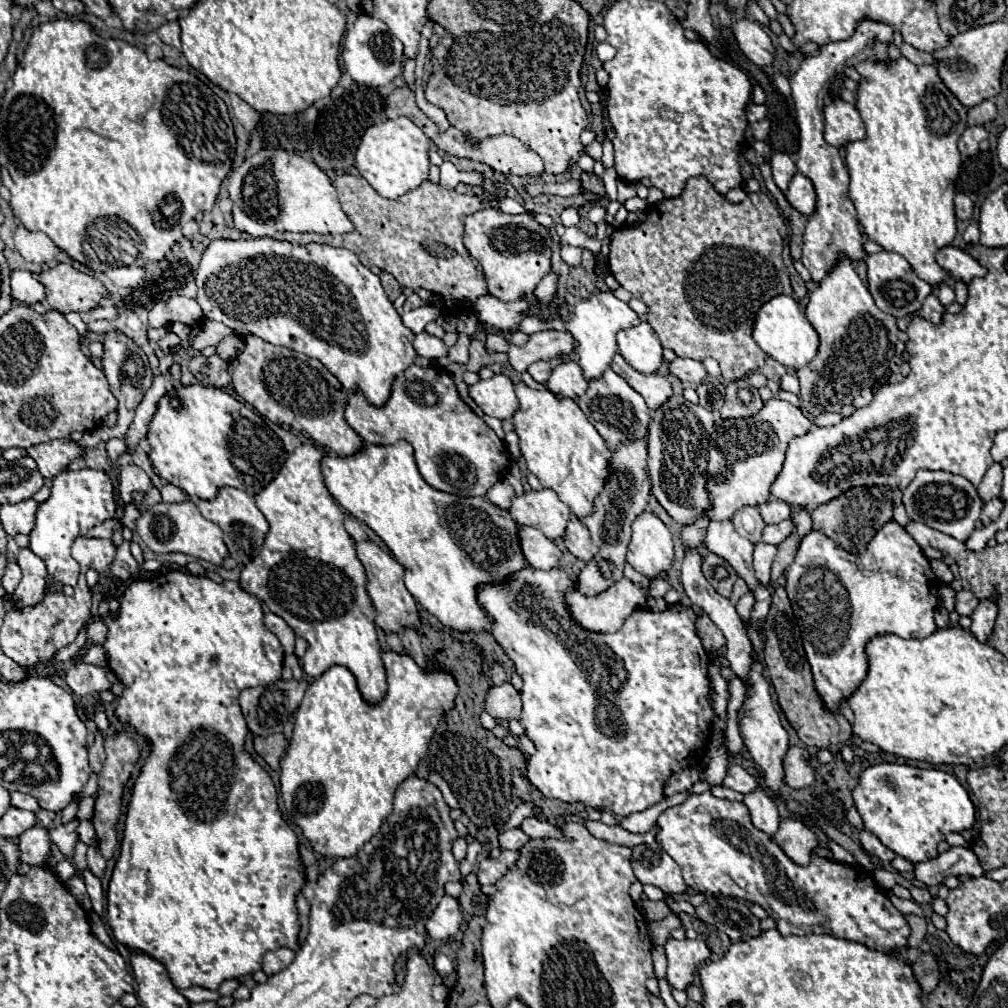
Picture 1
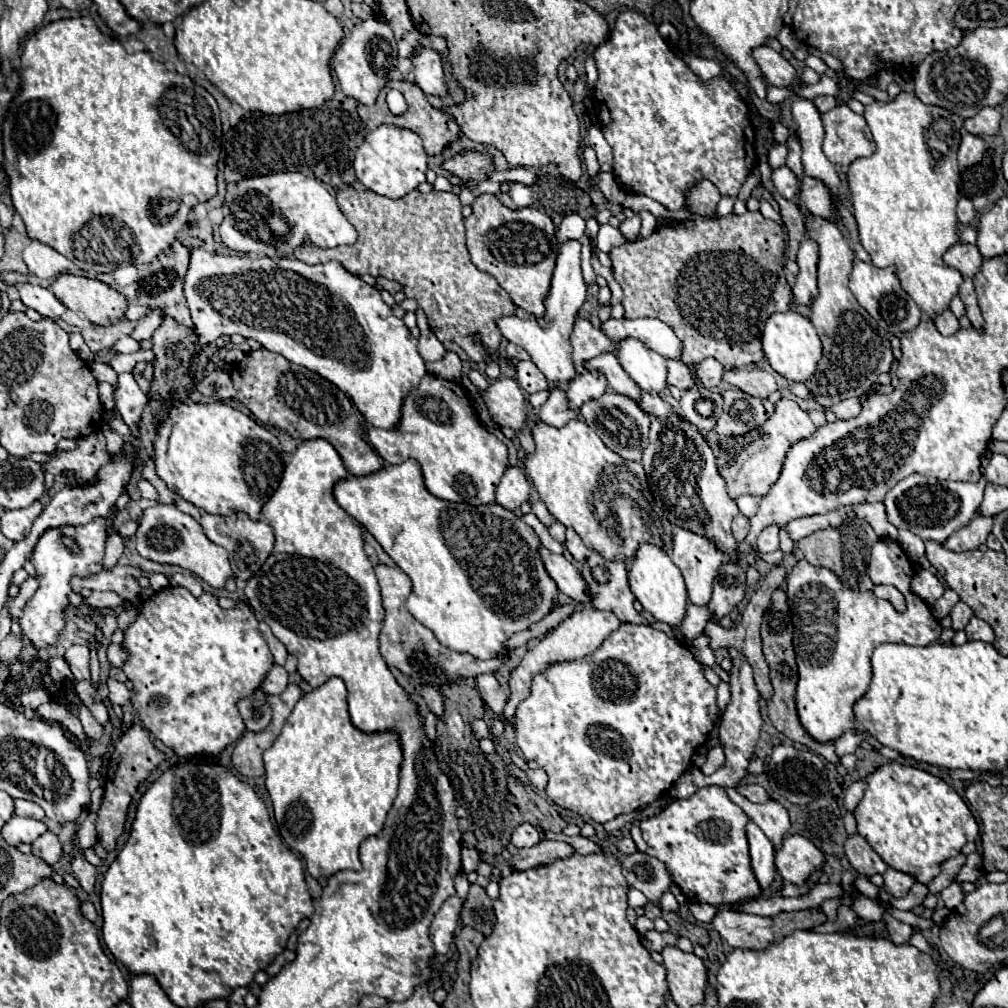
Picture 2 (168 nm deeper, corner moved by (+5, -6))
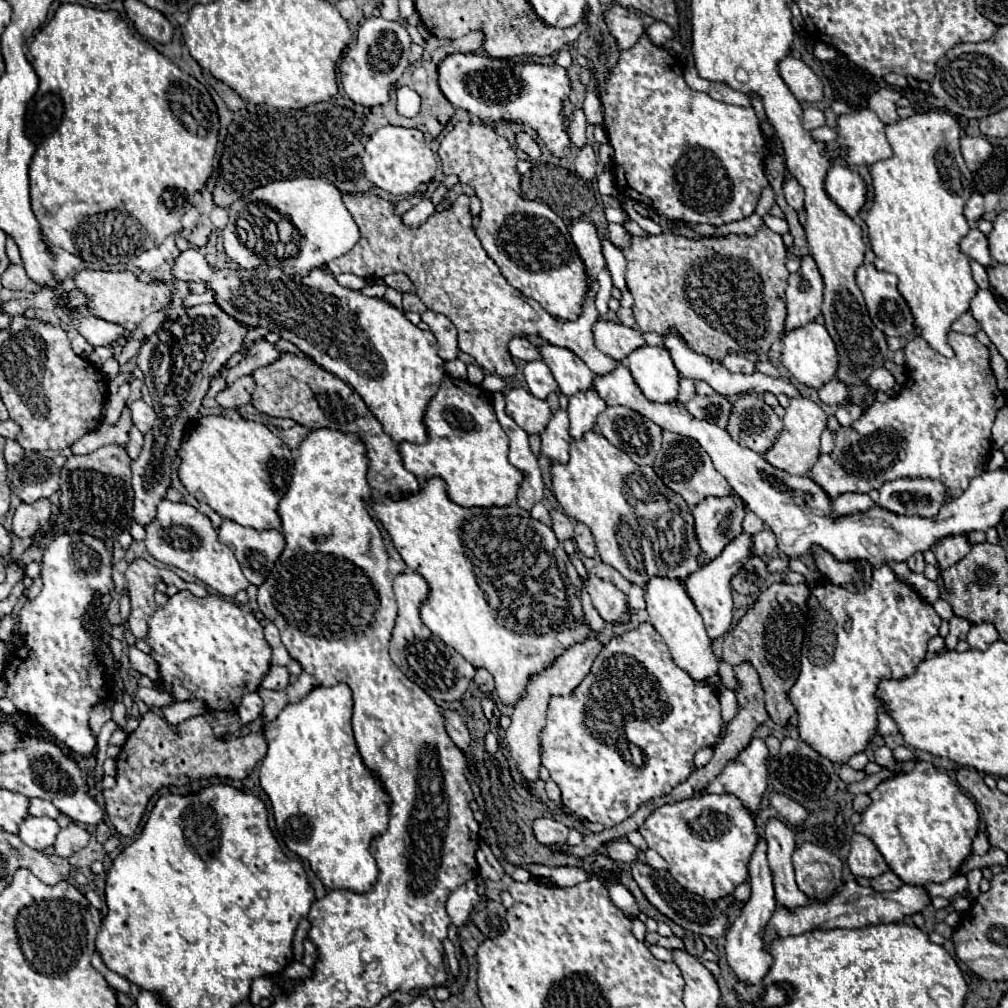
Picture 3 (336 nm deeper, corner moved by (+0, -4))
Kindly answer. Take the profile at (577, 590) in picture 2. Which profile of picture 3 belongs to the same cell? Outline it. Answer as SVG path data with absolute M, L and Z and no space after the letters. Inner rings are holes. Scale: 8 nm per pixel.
M589 576L585 580L585 590L589 592L593 606L601 614L605 622L627 622L629 620L629 600L627 594L621 592L611 582L605 582L597 576Z

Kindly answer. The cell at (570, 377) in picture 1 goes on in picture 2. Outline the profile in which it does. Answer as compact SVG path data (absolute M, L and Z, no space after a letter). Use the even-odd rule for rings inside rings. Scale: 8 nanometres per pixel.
M556 386L556 388L550 390L550 396L548 396L546 404L540 408L538 416L540 416L540 420L544 420L544 422L560 428L568 420L576 418L578 416L578 410L576 408L570 408L568 398L566 398L566 390L562 390L560 386Z

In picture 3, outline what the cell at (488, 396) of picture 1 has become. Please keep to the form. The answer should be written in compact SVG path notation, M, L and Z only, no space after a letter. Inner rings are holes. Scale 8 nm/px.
M511 388L505 392L505 398L507 398L509 416L527 434L543 434L553 412L559 408L557 394L549 396L545 400L539 400L523 388Z

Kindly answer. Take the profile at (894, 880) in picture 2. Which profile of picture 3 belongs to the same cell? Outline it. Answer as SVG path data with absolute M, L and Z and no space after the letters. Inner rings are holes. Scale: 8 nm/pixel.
M891 870L871 880L871 888L873 888L875 892L891 892L891 890L897 890L901 884L903 884L901 878L895 876Z

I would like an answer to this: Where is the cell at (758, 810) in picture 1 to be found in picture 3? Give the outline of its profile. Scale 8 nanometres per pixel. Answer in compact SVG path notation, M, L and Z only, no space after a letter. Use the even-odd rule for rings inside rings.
M759 840L751 862L749 862L749 878L751 878L751 898L747 900L745 908L741 910L739 918L731 924L729 932L727 932L727 944L725 944L725 952L727 952L727 962L733 968L733 972L737 974L737 980L743 984L761 984L763 978L767 976L771 964L773 964L773 956L767 950L767 944L763 940L763 932L765 926L771 918L771 914L775 912L777 904L775 904L775 892L773 892L773 876L769 872L769 864L767 864L767 856L765 856L765 840Z

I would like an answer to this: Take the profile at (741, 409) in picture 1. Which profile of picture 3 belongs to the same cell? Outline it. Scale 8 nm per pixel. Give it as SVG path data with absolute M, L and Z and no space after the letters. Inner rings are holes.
M739 396L727 424L731 438L757 454L765 454L781 430L783 422L761 396Z

